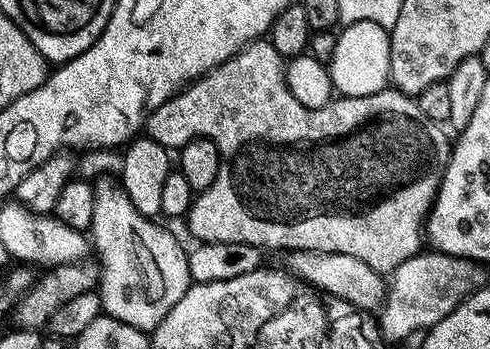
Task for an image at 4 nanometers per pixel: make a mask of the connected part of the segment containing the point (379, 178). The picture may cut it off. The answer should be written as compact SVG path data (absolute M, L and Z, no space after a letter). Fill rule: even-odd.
M260 38L243 48L236 56L230 56L224 64L218 64L212 72L207 73L206 76L200 76L198 80L188 83L184 87L182 92L176 92L171 99L166 100L161 107L155 112L152 112L145 121L146 135L151 139L165 145L168 150L178 150L182 148L187 141L187 136L194 138L196 136L207 136L215 143L217 150L219 151L219 169L217 170L217 178L213 178L213 186L209 186L204 192L198 193L191 201L191 209L187 211L185 217L185 223L187 228L196 237L196 241L204 244L216 244L217 242L245 242L246 244L252 244L258 248L264 250L270 250L270 248L283 248L287 252L336 252L337 254L353 254L353 258L361 258L361 262L365 262L369 266L373 266L373 270L384 274L391 274L395 271L395 268L401 266L407 259L413 258L415 255L421 252L421 249L425 244L425 225L427 223L427 217L431 214L431 207L435 205L435 195L439 192L439 187L443 181L443 175L447 169L447 163L451 157L451 149L453 147L452 141L447 141L447 136L442 132L440 125L436 121L425 118L425 114L421 114L421 106L418 99L406 96L404 92L396 92L394 87L388 86L383 89L382 92L377 94L369 94L368 96L345 96L342 98L332 99L330 104L325 105L324 108L306 108L301 106L301 102L297 102L297 98L293 98L293 94L289 90L287 85L287 73L285 71L285 57L281 54L277 54L277 50L266 39Z

